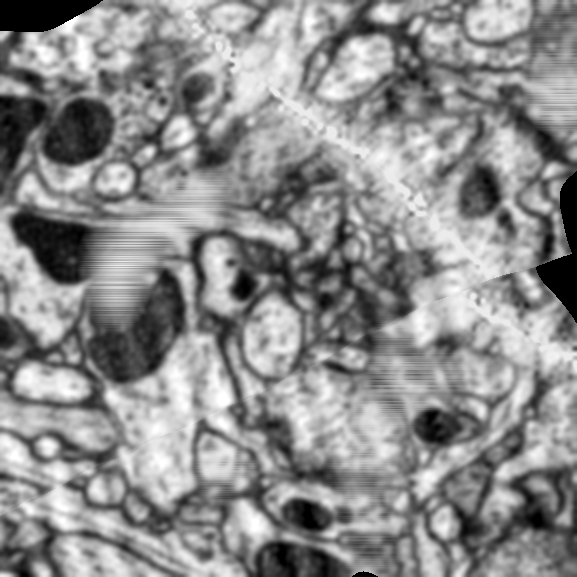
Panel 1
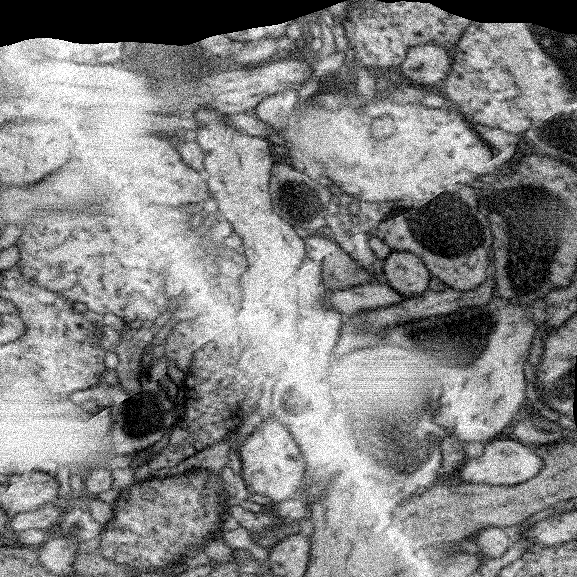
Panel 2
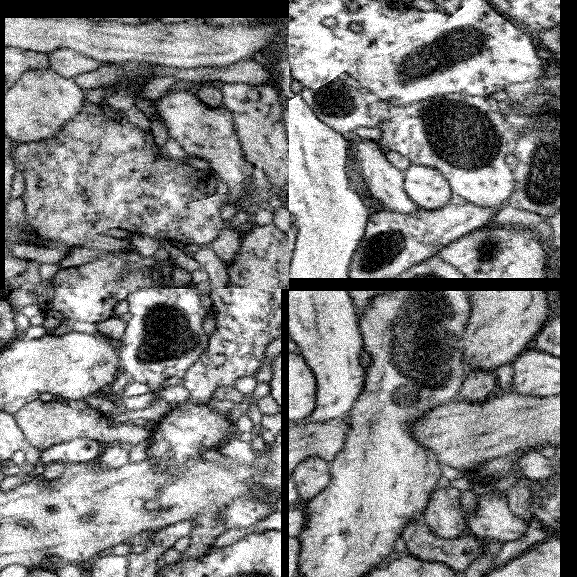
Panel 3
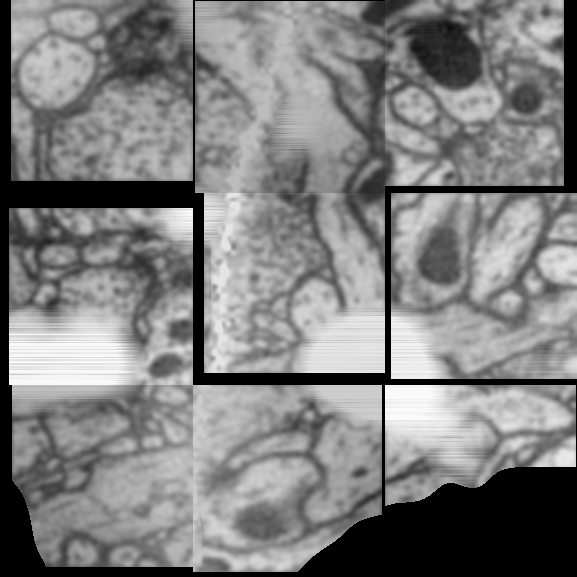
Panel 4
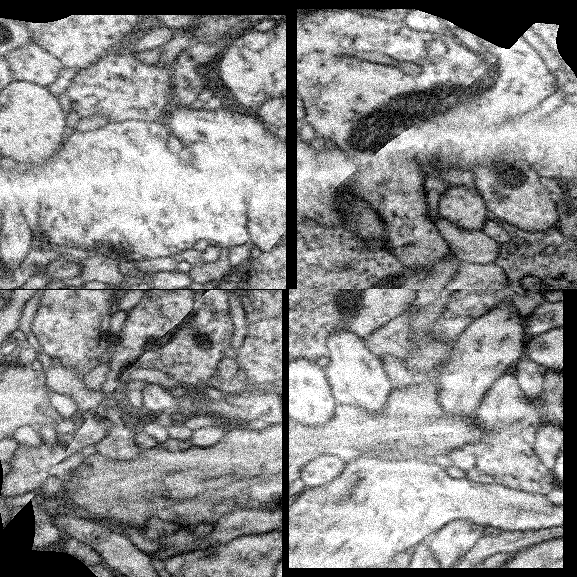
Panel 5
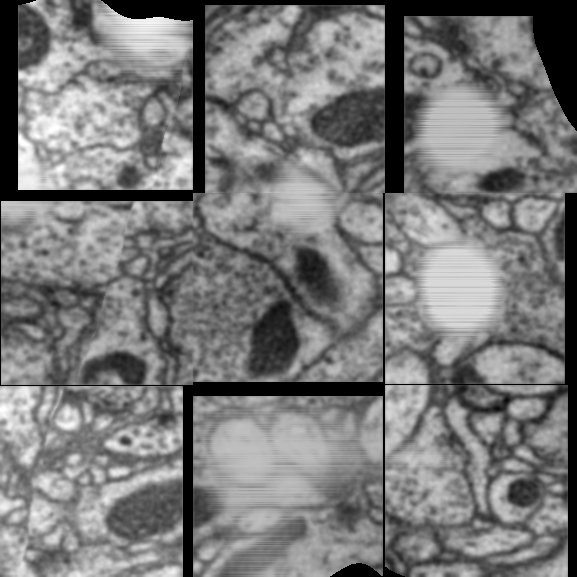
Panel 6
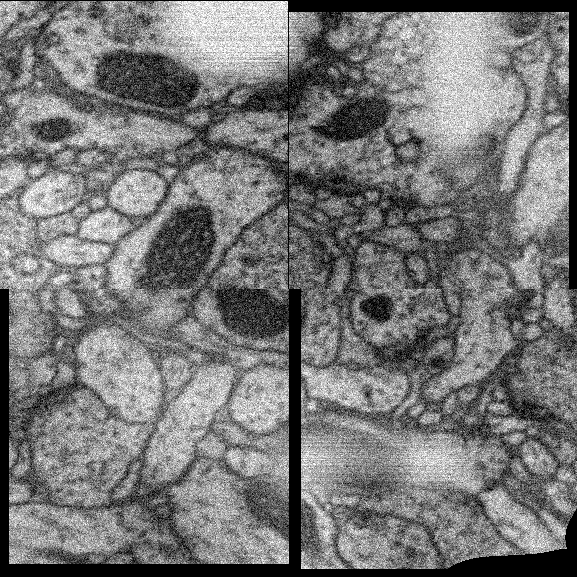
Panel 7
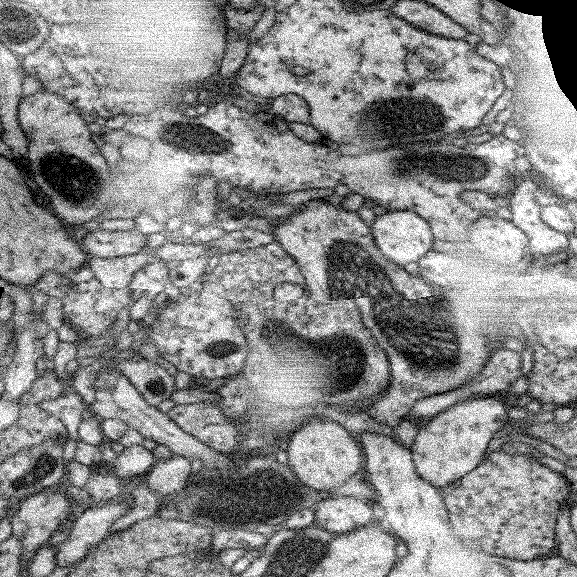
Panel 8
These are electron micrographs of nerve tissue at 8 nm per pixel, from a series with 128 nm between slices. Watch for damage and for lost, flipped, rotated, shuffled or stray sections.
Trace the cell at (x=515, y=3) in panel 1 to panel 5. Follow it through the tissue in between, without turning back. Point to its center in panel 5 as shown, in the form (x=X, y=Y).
(x=27, y=123)

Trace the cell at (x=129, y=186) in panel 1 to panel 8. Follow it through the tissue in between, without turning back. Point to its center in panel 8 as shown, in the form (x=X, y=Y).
(x=403, y=237)

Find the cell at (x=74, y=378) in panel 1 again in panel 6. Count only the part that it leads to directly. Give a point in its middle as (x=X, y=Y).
(x=513, y=369)

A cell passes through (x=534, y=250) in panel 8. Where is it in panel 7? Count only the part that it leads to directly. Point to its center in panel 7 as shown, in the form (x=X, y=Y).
(x=9, y=174)

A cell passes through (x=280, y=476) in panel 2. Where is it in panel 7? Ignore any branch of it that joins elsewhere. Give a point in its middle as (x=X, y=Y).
(x=264, y=399)

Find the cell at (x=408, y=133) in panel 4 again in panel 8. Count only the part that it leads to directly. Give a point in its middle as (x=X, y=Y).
(x=443, y=271)

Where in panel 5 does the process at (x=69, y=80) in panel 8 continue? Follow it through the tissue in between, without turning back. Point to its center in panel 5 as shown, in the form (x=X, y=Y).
(x=123, y=88)

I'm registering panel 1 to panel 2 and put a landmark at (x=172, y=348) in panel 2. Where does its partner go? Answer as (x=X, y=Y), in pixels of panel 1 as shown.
(x=341, y=215)

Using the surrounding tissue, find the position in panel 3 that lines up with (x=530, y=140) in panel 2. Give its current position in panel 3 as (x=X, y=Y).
(x=538, y=41)

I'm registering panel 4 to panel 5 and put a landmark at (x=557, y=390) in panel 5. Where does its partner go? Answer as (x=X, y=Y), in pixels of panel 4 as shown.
(x=569, y=301)

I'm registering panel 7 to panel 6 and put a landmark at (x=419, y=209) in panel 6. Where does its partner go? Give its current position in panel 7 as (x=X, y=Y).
(x=71, y=171)

